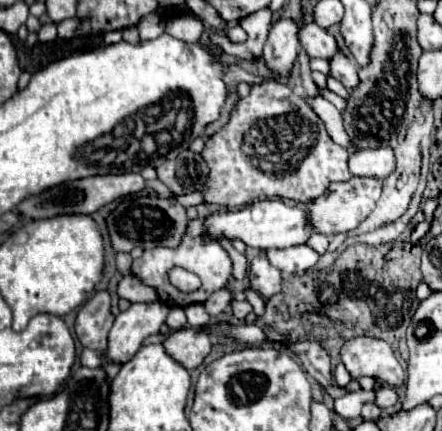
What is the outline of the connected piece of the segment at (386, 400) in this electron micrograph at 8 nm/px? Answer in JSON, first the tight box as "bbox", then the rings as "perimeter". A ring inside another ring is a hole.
{"bbox":[375,387,397,409],"perimeter":[[[381,387],[379,391],[377,391],[377,401],[375,401],[375,405],[377,407],[381,407],[381,409],[387,409],[387,407],[393,407],[397,403],[397,393],[391,389],[391,387]]]}

